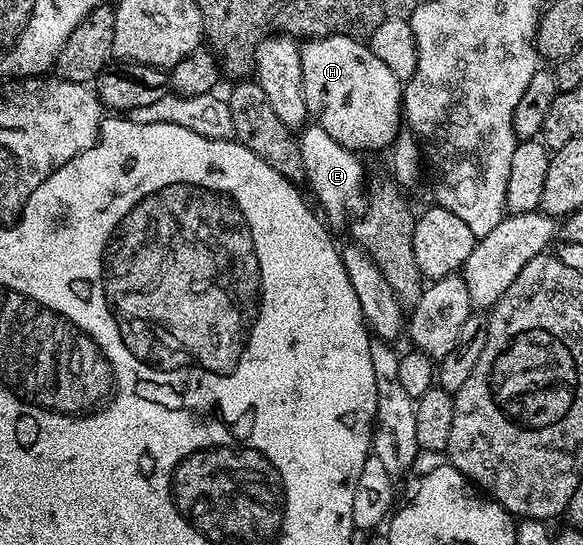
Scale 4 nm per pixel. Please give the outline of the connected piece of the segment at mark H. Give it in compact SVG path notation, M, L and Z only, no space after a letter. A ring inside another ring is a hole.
M318 36L306 44L300 49L303 98L315 124L353 153L388 149L403 128L403 81L360 39Z

